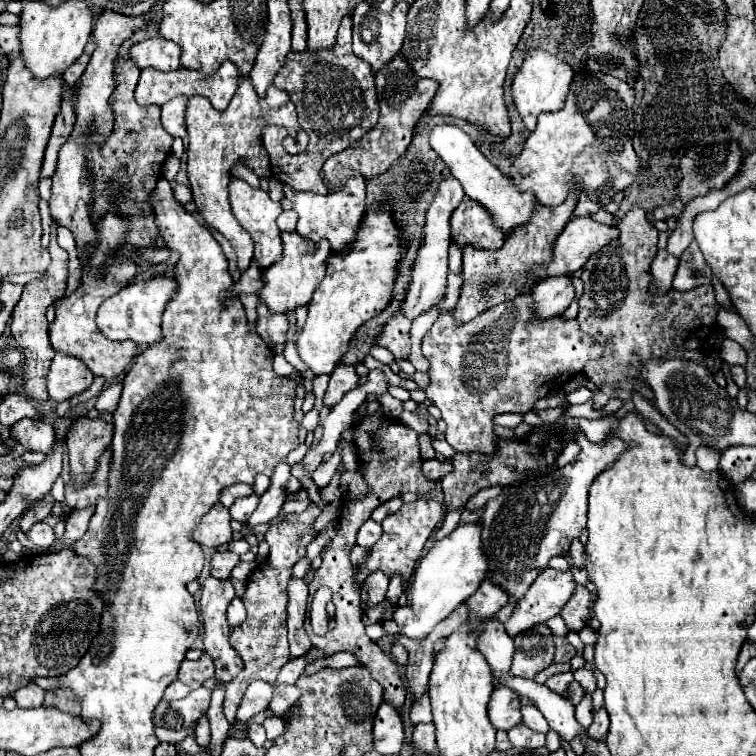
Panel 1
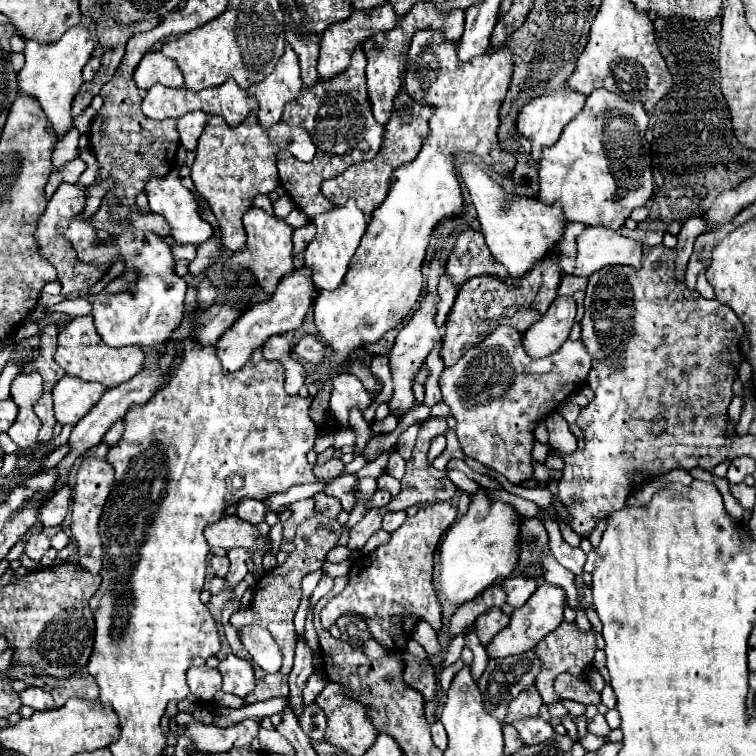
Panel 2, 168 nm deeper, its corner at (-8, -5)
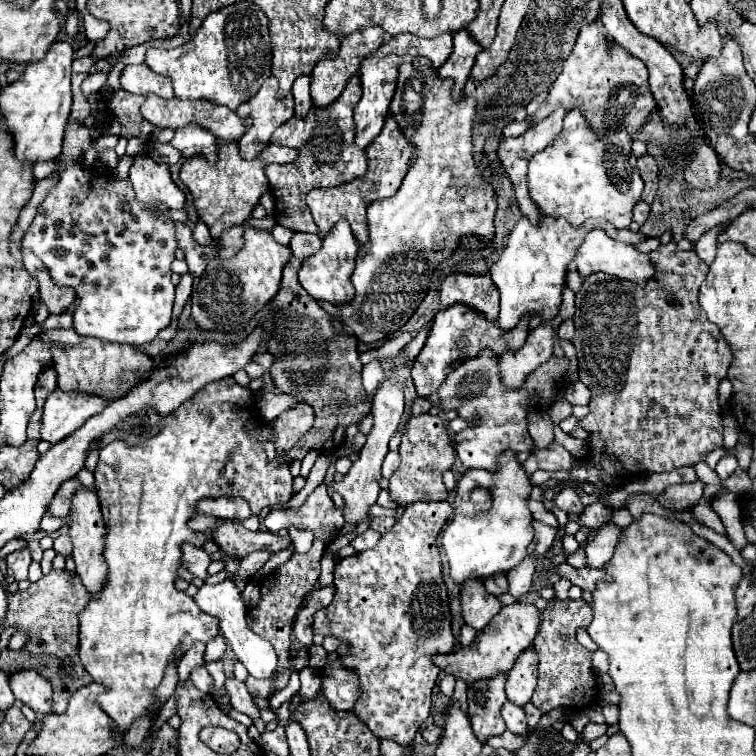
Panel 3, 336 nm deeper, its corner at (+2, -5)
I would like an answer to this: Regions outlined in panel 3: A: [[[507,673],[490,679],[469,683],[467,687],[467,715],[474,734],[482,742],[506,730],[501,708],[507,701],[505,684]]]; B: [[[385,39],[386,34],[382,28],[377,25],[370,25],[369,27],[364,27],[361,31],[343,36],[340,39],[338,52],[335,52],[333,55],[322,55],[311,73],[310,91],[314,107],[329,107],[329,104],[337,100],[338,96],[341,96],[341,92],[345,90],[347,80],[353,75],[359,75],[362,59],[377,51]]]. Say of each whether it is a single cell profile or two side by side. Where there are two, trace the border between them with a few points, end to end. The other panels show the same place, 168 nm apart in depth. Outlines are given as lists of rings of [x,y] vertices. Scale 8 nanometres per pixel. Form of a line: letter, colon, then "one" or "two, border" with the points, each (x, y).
A: one
B: one

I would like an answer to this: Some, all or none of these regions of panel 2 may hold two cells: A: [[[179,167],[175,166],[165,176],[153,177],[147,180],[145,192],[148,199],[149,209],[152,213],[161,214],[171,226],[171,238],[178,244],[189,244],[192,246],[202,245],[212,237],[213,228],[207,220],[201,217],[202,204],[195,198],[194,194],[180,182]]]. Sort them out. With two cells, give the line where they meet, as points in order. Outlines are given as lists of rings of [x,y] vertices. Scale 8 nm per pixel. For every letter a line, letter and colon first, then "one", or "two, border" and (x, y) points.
A: one

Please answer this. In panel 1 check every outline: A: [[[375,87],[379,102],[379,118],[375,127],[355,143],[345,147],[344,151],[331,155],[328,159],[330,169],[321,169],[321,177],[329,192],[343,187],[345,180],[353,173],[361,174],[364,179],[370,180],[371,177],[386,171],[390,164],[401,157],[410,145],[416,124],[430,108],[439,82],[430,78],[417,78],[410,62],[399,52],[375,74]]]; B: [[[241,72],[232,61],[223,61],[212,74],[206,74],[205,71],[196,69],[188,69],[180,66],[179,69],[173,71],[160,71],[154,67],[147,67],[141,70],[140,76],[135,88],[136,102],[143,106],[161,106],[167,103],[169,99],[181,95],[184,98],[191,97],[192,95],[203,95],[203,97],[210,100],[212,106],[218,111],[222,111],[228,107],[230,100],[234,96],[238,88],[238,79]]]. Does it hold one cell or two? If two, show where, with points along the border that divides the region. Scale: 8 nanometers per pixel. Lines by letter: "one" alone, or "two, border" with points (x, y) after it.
A: one
B: one

